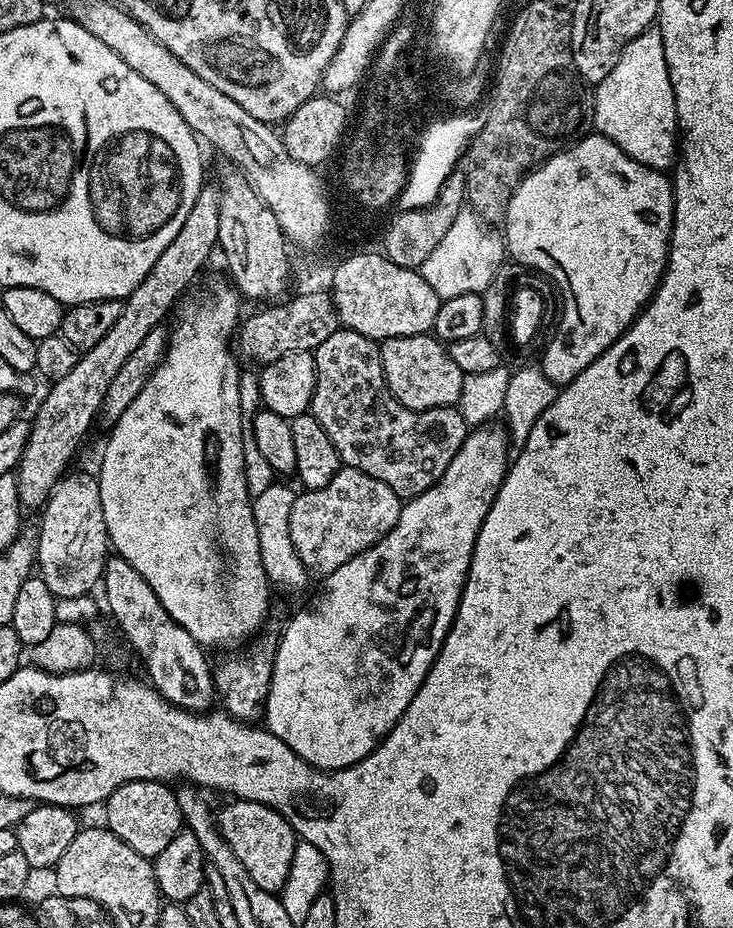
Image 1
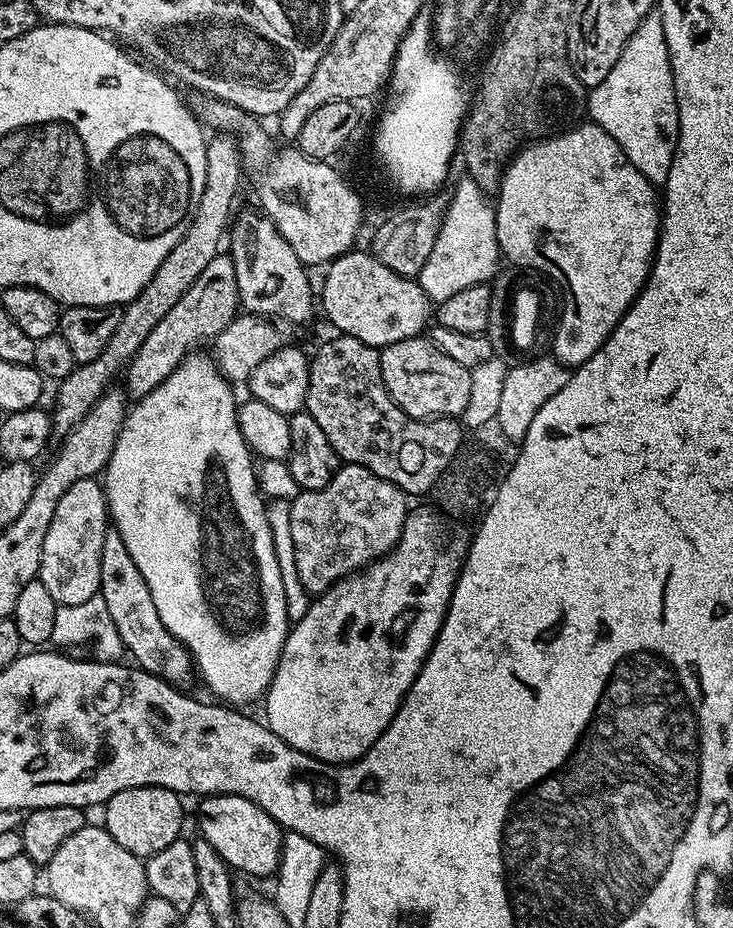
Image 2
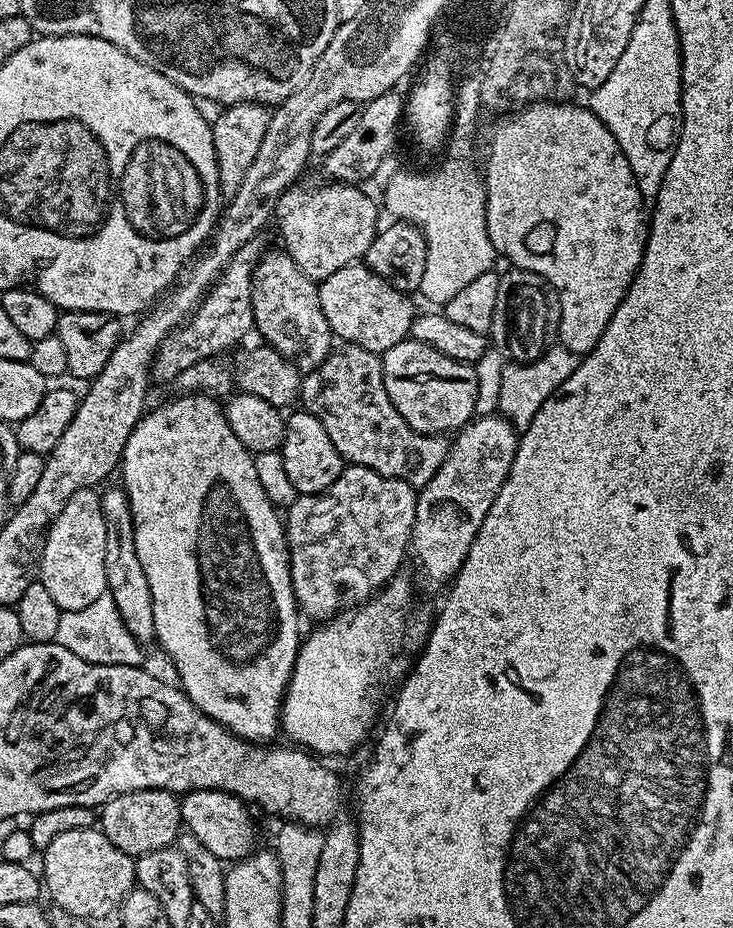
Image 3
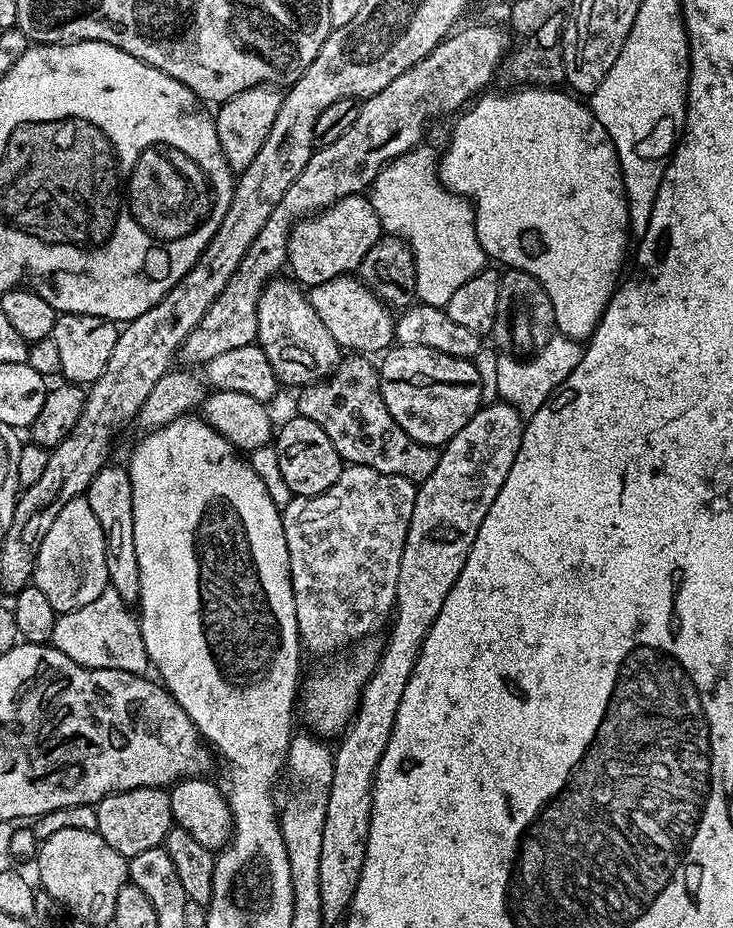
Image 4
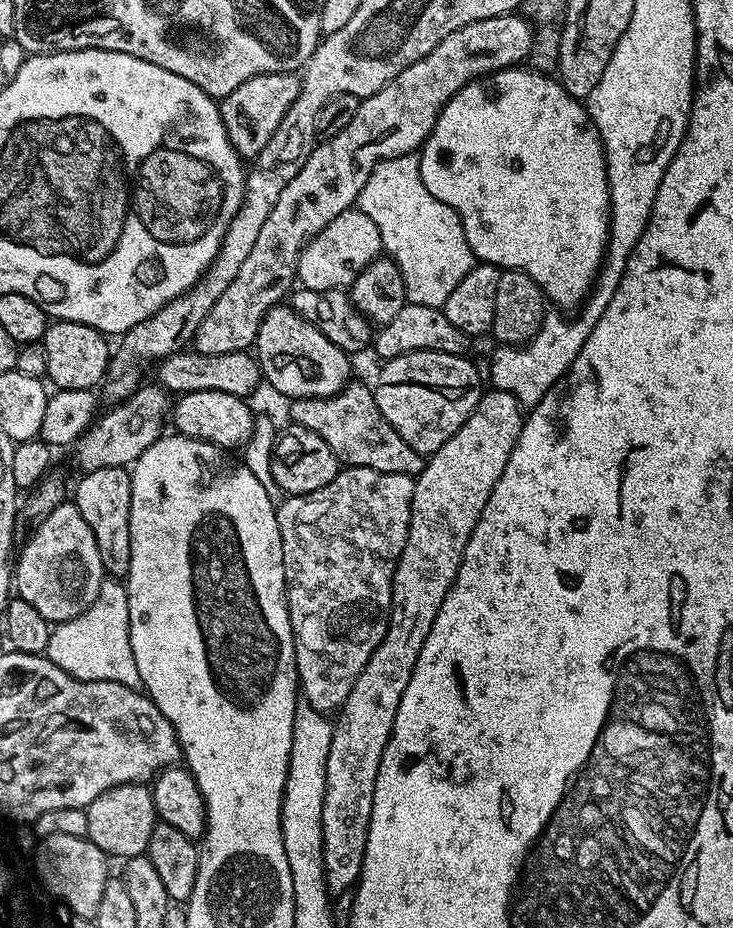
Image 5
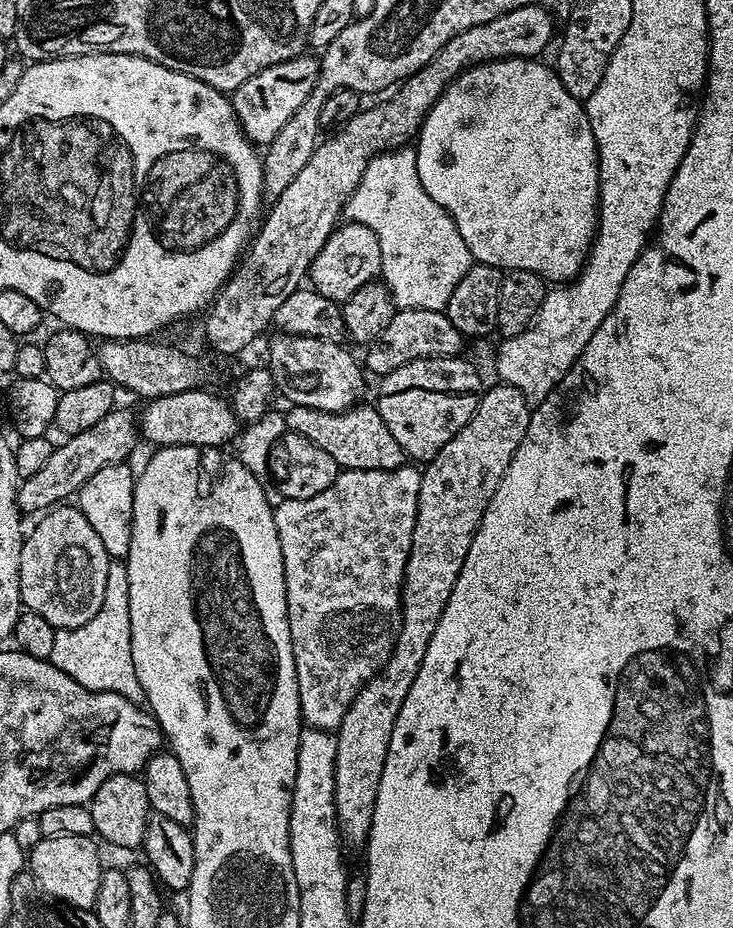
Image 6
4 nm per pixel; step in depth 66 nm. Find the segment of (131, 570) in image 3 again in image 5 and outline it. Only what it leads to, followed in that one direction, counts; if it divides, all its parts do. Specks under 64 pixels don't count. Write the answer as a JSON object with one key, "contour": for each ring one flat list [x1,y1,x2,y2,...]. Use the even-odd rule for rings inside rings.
{"contour":[[103,468,83,473,79,477,80,485,76,488,74,502,78,510,82,510,82,518,94,530,94,538,98,542,98,550,102,554,105,573,112,578,127,577,130,570,130,498,132,497,132,478,128,468]]}

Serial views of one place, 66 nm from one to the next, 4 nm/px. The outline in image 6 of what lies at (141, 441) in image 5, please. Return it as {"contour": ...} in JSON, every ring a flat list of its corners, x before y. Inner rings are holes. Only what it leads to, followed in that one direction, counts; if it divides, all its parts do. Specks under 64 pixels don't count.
{"contour":[[117,406,106,418,102,418,90,430,82,430,77,436,69,436,53,447,49,460,44,463,38,474,30,474,30,478,20,480,16,489,16,505,21,513,36,512,44,514,57,507,67,496,75,497,87,480,94,478,98,470,106,466,123,464,128,455,136,448,138,440,138,416,130,409]]}

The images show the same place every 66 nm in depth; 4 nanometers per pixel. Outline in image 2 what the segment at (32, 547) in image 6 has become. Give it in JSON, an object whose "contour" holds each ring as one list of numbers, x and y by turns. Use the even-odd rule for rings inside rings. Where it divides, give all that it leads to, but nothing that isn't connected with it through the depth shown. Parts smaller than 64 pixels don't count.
{"contour":[[99,479,74,482,54,510,54,522,46,530,46,542,42,542,42,562,38,579,50,590,50,598,56,605,78,606,86,598,94,598,100,590,102,566,102,542,110,530,108,501,104,498,104,486]]}

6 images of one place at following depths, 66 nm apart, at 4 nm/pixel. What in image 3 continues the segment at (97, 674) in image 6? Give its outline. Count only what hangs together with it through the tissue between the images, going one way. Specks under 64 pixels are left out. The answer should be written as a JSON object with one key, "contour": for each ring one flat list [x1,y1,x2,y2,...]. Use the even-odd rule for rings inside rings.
{"contour":[[106,591,90,606,82,606,82,610,61,612,58,622,58,634,55,643,66,646,70,654,78,654,88,664,102,666,140,666,145,663,141,641,126,630,122,616,118,614,118,606,114,606,114,598]]}

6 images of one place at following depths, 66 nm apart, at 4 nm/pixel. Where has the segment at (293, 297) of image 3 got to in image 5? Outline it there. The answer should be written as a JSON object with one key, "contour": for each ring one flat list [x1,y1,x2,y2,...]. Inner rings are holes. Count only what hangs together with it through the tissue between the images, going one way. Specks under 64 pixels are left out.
{"contour":[[281,302,275,308,270,309,266,318,262,318,262,326,256,335,254,355,260,362,260,371,266,384,269,384,276,392,288,396,292,400,309,400,319,396,333,396,338,394,350,382,348,376,352,372,352,364,349,353,343,352,322,330,318,330,315,322,302,318,287,303]]}

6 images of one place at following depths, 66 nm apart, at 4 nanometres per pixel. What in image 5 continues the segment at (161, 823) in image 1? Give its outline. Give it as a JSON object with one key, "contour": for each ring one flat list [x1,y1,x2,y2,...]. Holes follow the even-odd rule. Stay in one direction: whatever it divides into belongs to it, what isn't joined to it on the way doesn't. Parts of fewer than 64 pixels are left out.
{"contour":[[147,783,123,784,114,786,94,802,90,802,86,809,90,818,88,827,88,839,103,848,109,857,143,856,150,846,150,838,154,834,158,823,157,808,152,797,152,789]]}

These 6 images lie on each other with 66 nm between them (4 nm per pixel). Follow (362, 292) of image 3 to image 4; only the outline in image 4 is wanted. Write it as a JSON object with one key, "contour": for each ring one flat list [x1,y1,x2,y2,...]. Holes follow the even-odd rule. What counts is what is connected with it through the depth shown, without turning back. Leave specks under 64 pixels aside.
{"contour":[[349,274,339,276,330,282,311,285,307,293,314,306,314,314,322,318,326,330,334,337,341,349,353,348,356,354,383,353,393,343,396,334,396,316,393,309,383,304,376,295,364,285,363,280]]}

